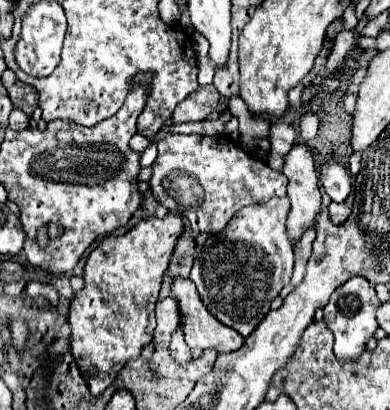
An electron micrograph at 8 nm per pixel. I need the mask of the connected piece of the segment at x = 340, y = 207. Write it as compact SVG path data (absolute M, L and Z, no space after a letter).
M332 201L328 207L328 211L331 222L335 225L340 225L347 220L352 209L345 202L336 203Z

